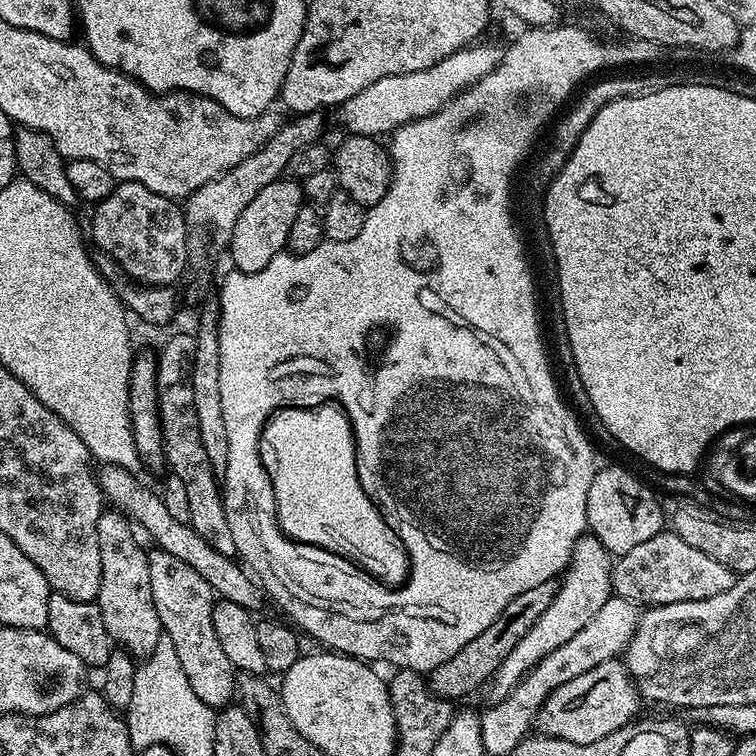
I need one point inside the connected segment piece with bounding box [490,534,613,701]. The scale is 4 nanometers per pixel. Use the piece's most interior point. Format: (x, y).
(587, 584)

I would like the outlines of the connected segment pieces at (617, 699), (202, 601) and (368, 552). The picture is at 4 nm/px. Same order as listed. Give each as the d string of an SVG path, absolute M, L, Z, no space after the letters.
M619 659L607 660L594 666L594 670L586 670L586 674L578 674L578 678L570 678L570 682L562 682L558 690L548 695L538 710L534 724L539 735L575 744L589 744L633 723L640 704L642 697L628 675L628 669Z
M159 550L148 552L148 561L150 562L150 590L154 594L154 606L158 610L158 618L163 635L174 642L174 650L178 658L182 661L182 670L186 670L186 679L190 682L190 690L202 698L214 710L219 710L233 703L236 696L236 667L226 658L222 651L222 645L218 643L218 633L214 631L214 593L206 578L198 574L182 558L174 558L174 554L168 554Z
M336 406L315 408L285 408L264 425L260 436L260 457L276 499L276 519L286 536L301 544L325 548L352 561L358 568L385 586L400 586L409 579L410 557L404 543L376 503L364 493L356 469L356 441L352 425L345 413Z

